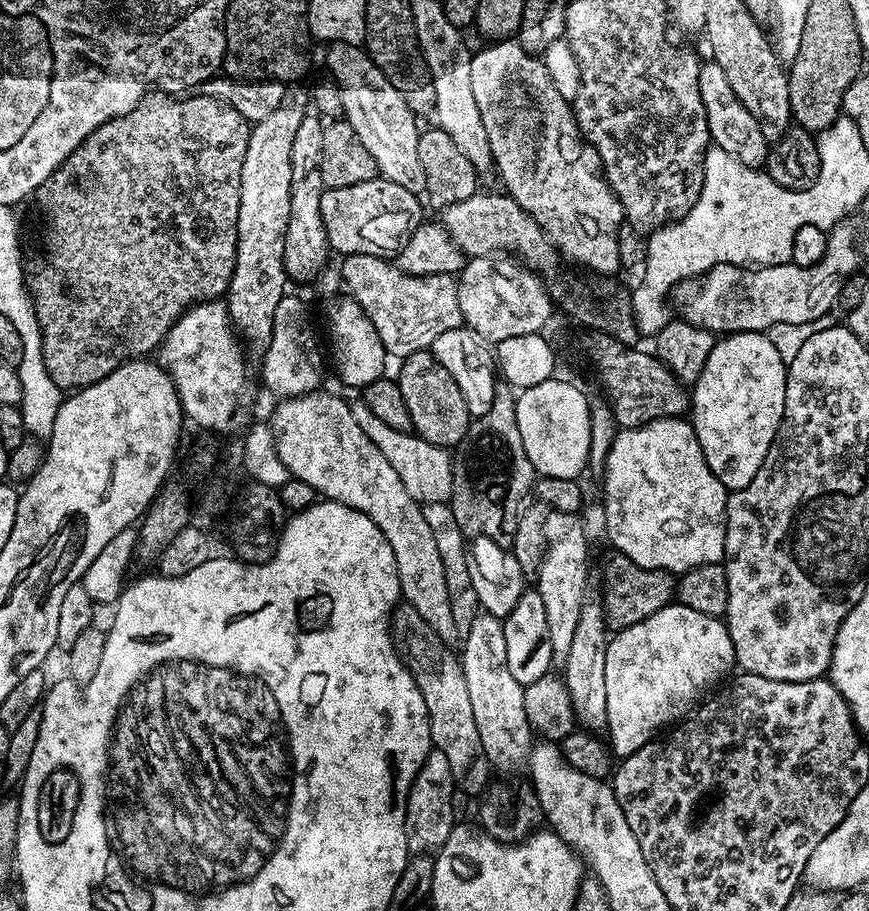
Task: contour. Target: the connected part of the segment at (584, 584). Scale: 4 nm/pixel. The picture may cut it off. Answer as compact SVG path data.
M554 512L544 521L544 538L546 547L540 560L540 571L535 573L534 591L542 594L542 602L546 605L546 627L550 630L550 650L553 661L563 666L566 656L570 654L570 645L574 639L574 630L578 626L578 614L582 614L584 597L589 595L588 588L588 540L584 537L584 524L581 517L571 512Z

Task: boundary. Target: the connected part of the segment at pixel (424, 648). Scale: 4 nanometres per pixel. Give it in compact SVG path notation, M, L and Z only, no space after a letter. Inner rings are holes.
M406 602L397 604L390 619L393 641L404 663L412 671L418 690L422 690L434 748L446 754L455 787L469 798L479 797L489 787L494 769L482 746L482 738L478 738L478 726L474 726L474 710L470 710L470 694L466 694L466 678L459 659L448 649L451 648L449 643L434 634L430 622L426 622L414 606Z

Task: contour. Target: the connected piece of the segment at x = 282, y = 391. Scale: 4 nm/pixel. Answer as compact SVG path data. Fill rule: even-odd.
M285 294L282 302L278 302L278 310L274 310L274 326L270 346L262 357L264 363L264 384L276 395L276 398L295 398L308 392L317 391L321 387L320 379L324 376L324 360L320 357L320 348L316 345L316 332L312 329L312 320L308 317L308 308L292 294Z

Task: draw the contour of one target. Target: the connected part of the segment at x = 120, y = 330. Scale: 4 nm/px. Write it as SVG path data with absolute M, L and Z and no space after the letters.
M152 90L136 103L134 110L98 126L98 130L91 132L62 161L58 170L46 178L44 185L36 189L34 200L40 203L48 219L48 233L44 240L48 243L48 260L53 269L42 269L36 281L31 281L30 288L42 330L42 354L46 370L61 390L85 388L106 378L106 374L110 374L124 361L138 360L155 353L164 343L165 334L174 326L174 322L178 322L178 318L182 318L184 312L196 304L219 301L227 293L236 261L242 158L246 158L246 146L250 142L251 133L248 120L218 97L186 97Z

